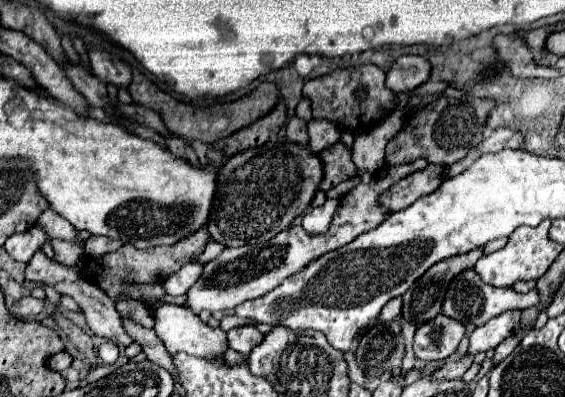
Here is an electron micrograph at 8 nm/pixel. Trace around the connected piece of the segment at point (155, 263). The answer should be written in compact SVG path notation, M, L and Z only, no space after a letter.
M205 228L193 232L191 236L185 236L183 240L179 240L173 246L157 246L157 248L147 248L147 250L139 250L133 244L123 244L117 252L109 252L103 256L91 256L85 254L83 256L83 278L87 278L89 282L97 284L99 288L103 288L103 292L111 298L111 300L119 300L119 298L127 298L125 296L125 288L123 284L161 284L163 280L167 280L167 276L175 274L185 262L191 262L195 256L199 256L205 248L209 240L209 232Z

